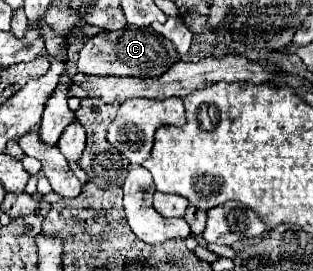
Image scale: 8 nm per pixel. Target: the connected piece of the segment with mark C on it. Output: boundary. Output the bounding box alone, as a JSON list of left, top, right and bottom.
[76,27,178,77]

